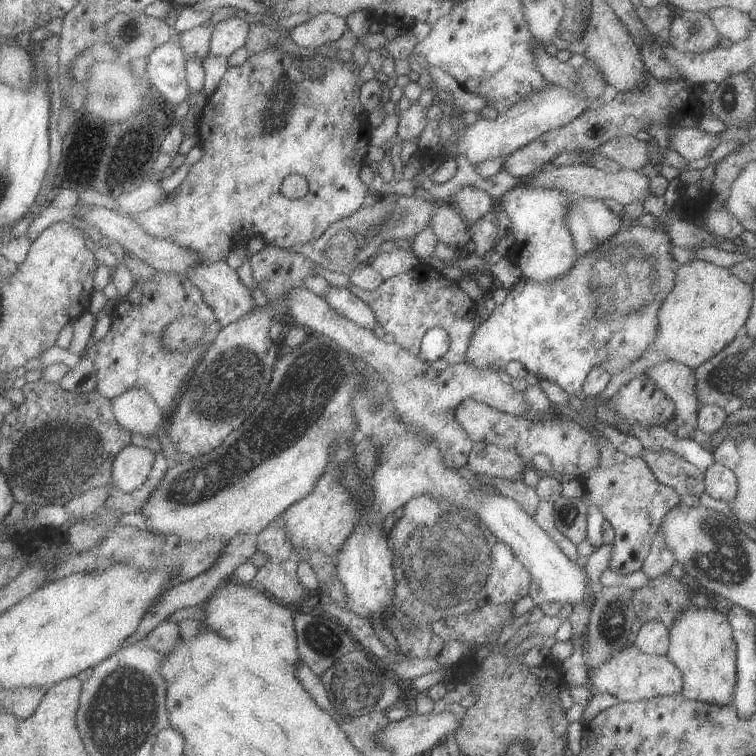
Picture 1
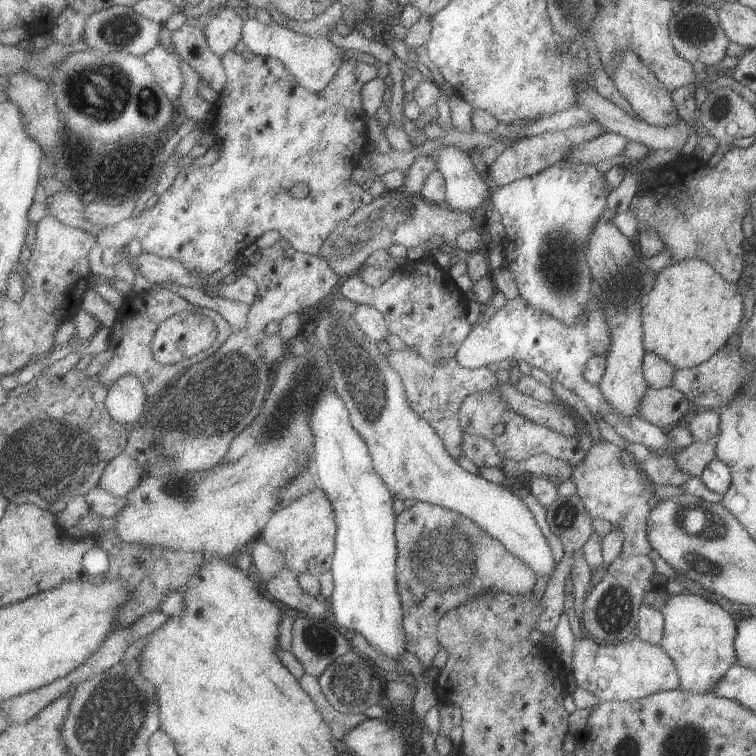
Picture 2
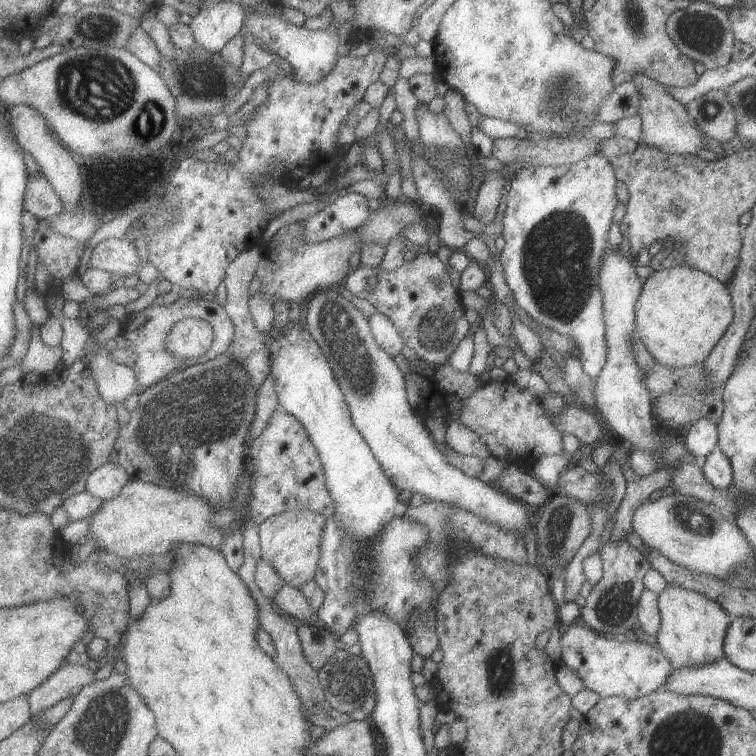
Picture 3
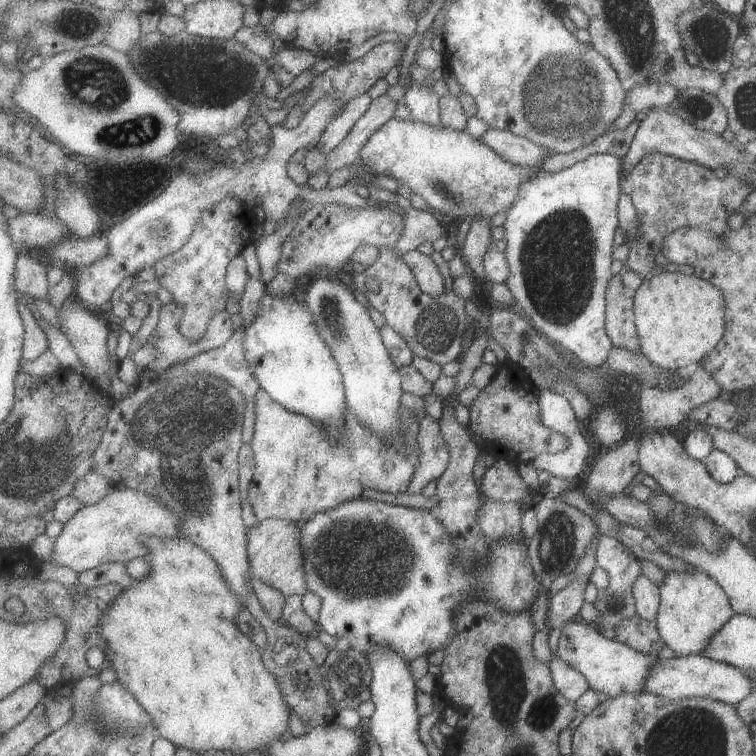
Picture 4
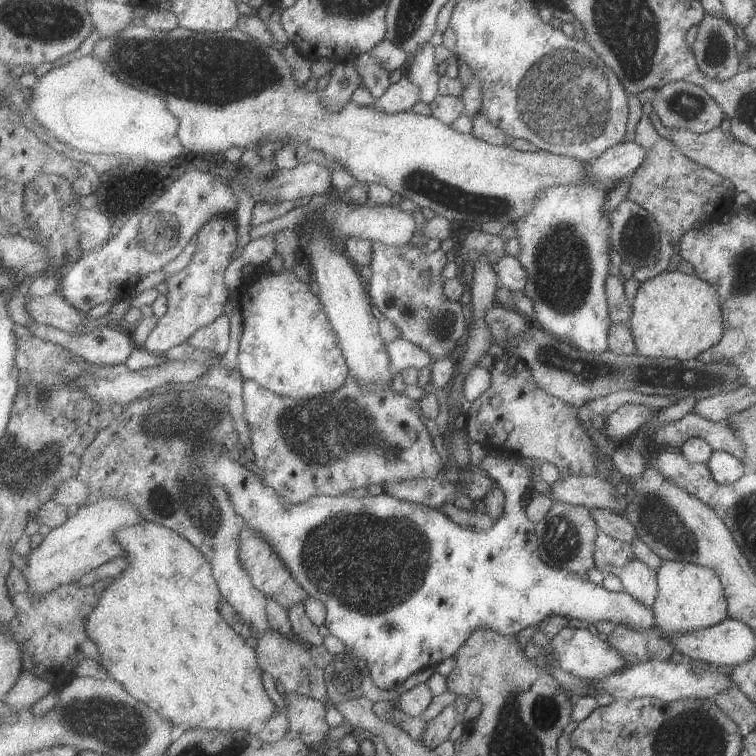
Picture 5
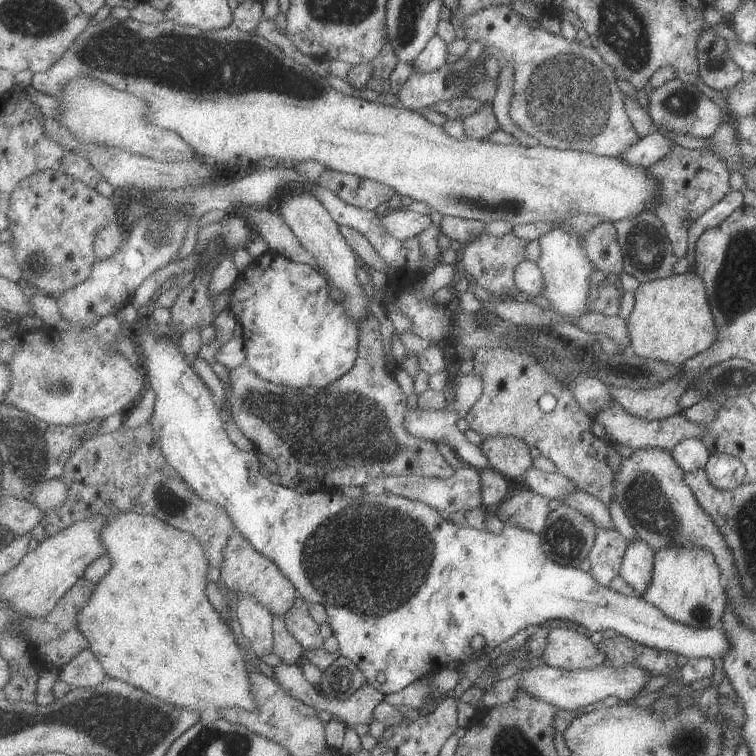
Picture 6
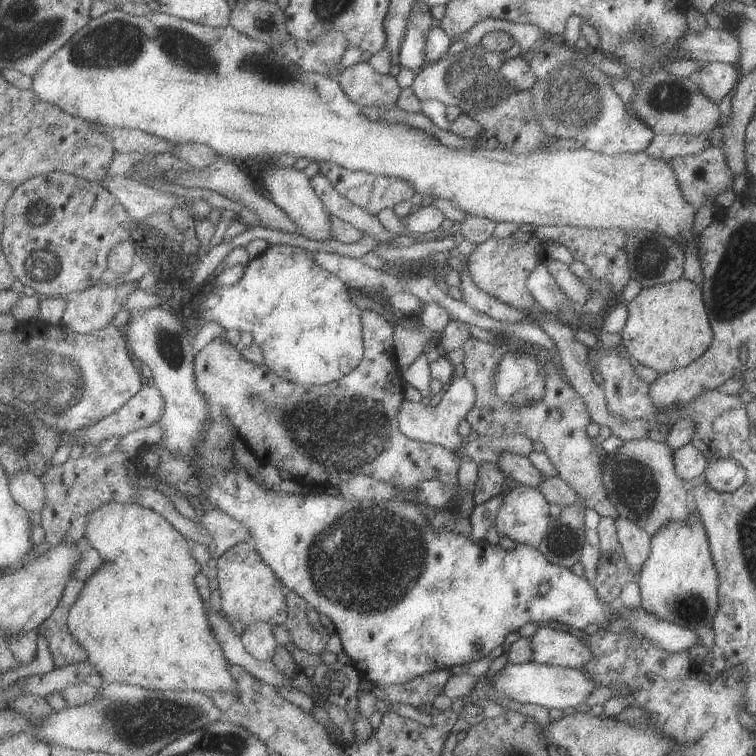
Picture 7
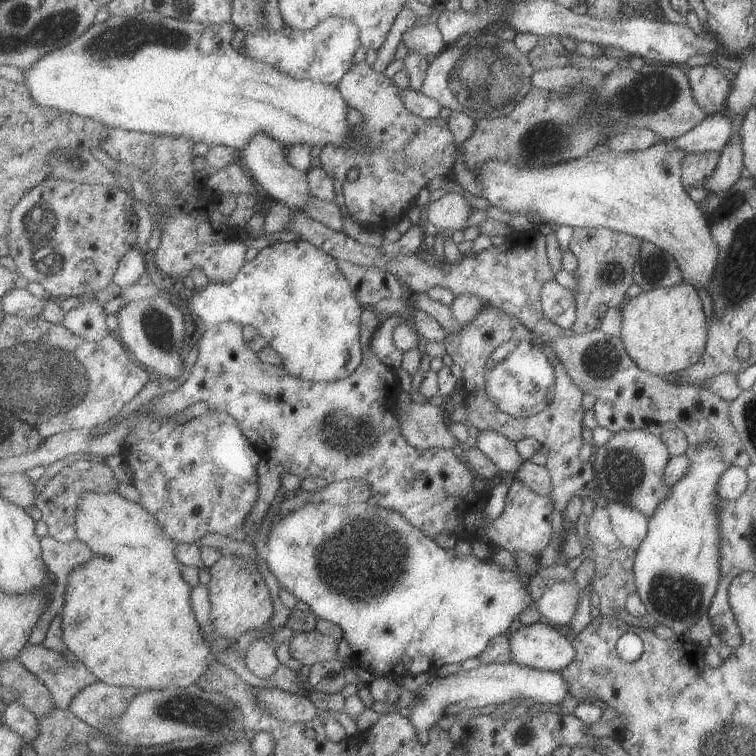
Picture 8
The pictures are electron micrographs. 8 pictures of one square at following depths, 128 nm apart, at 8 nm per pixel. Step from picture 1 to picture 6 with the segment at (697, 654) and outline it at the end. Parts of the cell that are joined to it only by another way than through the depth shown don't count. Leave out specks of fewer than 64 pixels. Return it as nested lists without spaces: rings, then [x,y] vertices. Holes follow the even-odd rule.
[[[668,547],[654,554],[649,586],[641,596],[666,618],[695,628],[721,628],[721,618],[728,602],[717,564],[708,551],[688,547]]]

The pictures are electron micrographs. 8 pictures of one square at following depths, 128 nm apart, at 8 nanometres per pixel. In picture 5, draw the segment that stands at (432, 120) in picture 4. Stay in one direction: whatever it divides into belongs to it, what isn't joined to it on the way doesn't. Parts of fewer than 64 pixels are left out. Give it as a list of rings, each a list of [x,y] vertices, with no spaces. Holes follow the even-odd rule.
[[[427,44],[423,46],[419,54],[415,56],[409,76],[419,88],[419,101],[431,105],[433,100],[439,95],[439,72],[437,66],[439,62],[436,60],[436,47]]]

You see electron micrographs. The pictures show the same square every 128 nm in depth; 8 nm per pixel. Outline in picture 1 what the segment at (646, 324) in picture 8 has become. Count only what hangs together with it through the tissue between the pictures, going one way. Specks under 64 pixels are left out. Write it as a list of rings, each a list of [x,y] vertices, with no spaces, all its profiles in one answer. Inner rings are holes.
[[[693,259],[687,264],[677,266],[673,286],[665,294],[665,298],[659,304],[659,310],[657,310],[657,336],[655,336],[655,340],[649,344],[647,350],[639,358],[627,364],[616,375],[610,375],[607,386],[599,393],[599,400],[609,399],[619,390],[620,385],[627,384],[629,380],[639,376],[647,366],[659,364],[663,360],[673,360],[689,368],[697,368],[735,338],[735,334],[747,320],[751,300],[753,300],[752,288],[745,286],[733,272],[726,268],[699,259]]]

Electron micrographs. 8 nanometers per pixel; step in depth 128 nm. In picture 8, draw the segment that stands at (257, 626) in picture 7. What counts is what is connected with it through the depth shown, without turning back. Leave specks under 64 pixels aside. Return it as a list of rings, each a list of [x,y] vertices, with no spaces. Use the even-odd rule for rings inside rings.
[[[256,639],[247,650],[245,659],[246,659],[246,666],[256,675],[262,677],[263,679],[270,679],[274,682],[272,678],[276,671],[280,668],[282,664],[280,662],[280,658],[277,657],[276,654],[276,645],[271,644],[269,641],[265,641],[264,639]]]

